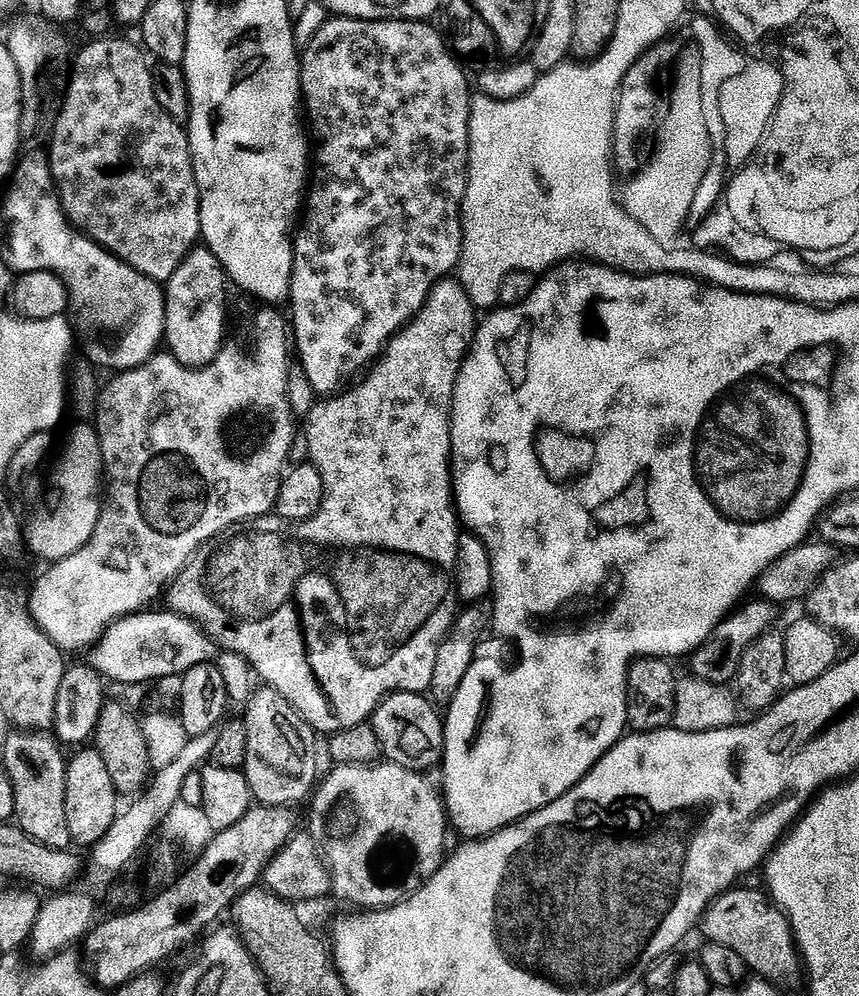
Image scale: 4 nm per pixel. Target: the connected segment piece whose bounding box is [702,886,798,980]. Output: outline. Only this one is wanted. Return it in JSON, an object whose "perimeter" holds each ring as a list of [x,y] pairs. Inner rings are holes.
{"perimeter":[[[744,886],[733,887],[712,901],[702,917],[703,939],[734,950],[734,954],[738,954],[738,958],[742,958],[749,969],[753,968],[758,975],[765,976],[768,980],[776,980],[779,976],[786,975],[788,968],[795,964],[797,967],[798,949],[791,935],[784,933],[783,936],[778,925],[768,925],[764,921],[765,893],[751,892],[748,888],[740,887]]]}

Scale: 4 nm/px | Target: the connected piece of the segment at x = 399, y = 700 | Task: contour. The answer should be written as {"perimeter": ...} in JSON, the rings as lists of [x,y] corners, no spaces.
{"perimeter":[[[393,692],[391,696],[385,696],[376,708],[376,713],[372,715],[370,721],[374,734],[378,734],[380,751],[383,759],[389,760],[392,764],[397,764],[397,769],[408,774],[424,774],[441,763],[444,759],[444,720],[438,713],[437,705],[433,703],[427,695],[419,692]]]}

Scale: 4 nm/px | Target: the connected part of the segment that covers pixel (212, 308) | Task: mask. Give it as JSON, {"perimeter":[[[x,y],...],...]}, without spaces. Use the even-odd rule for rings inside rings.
{"perimeter":[[[189,242],[180,249],[170,270],[160,279],[155,293],[160,308],[158,340],[178,364],[195,366],[205,364],[216,349],[216,337],[224,320],[226,281],[218,270],[214,258],[201,244]]]}

